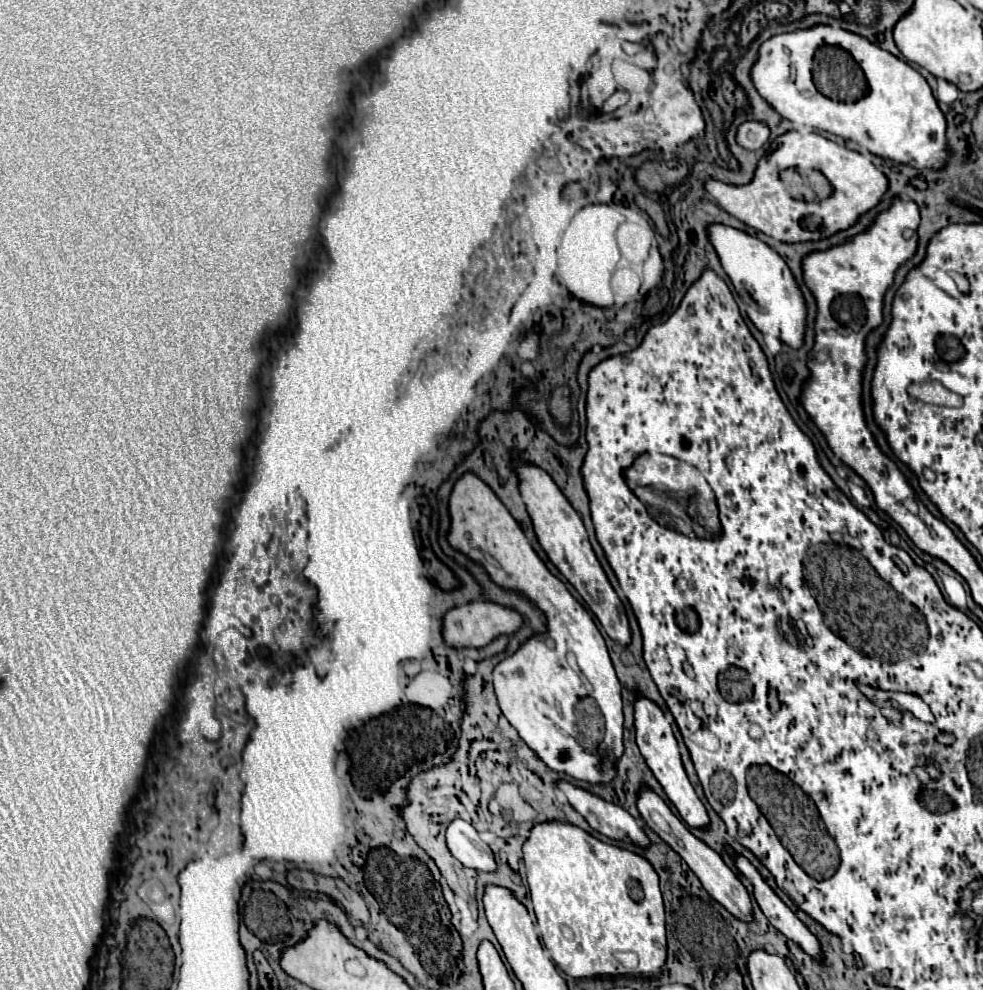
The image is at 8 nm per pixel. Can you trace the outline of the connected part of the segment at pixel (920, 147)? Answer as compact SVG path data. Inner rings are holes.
M813 25L813 27L807 27L807 29L795 29L795 31L789 31L789 33L773 35L773 37L767 39L765 43L761 43L761 47L759 47L755 67L751 67L751 81L753 81L755 89L759 91L759 95L761 95L771 107L773 107L779 115L783 115L785 119L789 119L789 121L793 121L793 123L801 123L801 125L807 125L807 127L813 127L813 129L821 129L821 131L827 131L827 133L839 135L839 137L843 137L843 139L853 139L853 141L857 141L861 147L865 147L865 149L867 149L869 153L873 153L873 155L879 155L879 157L885 157L885 159L893 159L893 161L897 161L897 163L913 165L913 167L917 167L917 169L925 169L925 167L935 167L935 169L939 169L939 167L945 165L945 159L947 159L947 145L945 145L945 117L943 117L941 109L937 107L937 101L935 101L935 97L933 97L933 93L931 93L931 87L927 85L925 77L923 77L917 69L913 69L909 63L897 59L897 57L891 55L889 51L881 49L879 45L871 43L869 39L865 39L865 37L861 37L861 35L857 35L857 33L851 33L851 31L847 31L847 29L839 29L839 27L833 27L833 25ZM813 55L815 55L815 75L813 75L813 79L815 79L815 85L819 87L819 91L815 89L813 79L811 79ZM863 75L865 75L865 79L867 79L867 87L869 87L869 91L867 91L867 95L865 95L863 99L859 99L859 103L853 103L853 101L857 101L857 99L853 99L853 93L851 93L851 97L835 99L835 101L843 101L843 103L831 103L831 99L823 97L823 95L825 95L823 89L827 89L825 85L831 85L831 81L837 81L837 85L839 85L839 81L841 81L841 85L845 83L845 87L853 89L853 81L865 81Z

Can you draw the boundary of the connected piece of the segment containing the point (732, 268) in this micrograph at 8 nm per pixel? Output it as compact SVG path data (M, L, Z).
M711 223L711 227L707 227L707 233L711 239L711 245L715 247L715 253L719 255L723 271L729 275L737 295L741 297L745 305L745 311L751 323L761 333L769 333L781 339L783 343L791 345L793 349L801 347L807 311L805 311L803 295L789 267L785 265L785 261L769 245L765 245L761 239L745 231L739 231L721 223Z

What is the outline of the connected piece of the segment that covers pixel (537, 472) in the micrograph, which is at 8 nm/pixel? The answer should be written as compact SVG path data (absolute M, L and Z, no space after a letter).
M527 463L519 467L519 493L533 521L533 529L539 539L539 545L547 553L549 561L577 589L577 593L583 597L583 601L589 605L589 609L595 613L595 617L603 625L605 633L611 639L627 645L631 641L631 633L629 633L629 621L627 621L623 603L619 601L617 593L607 581L607 575L591 549L591 543L589 543L589 537L579 513L571 507L571 503L567 503L565 495L559 491L551 475L547 475L547 471L543 471L541 467L527 467Z

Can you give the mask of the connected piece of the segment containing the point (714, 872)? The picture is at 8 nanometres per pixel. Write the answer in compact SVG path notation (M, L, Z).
M643 785L637 793L637 811L641 815L641 819L675 851L683 857L683 861L689 865L689 869L699 877L699 881L703 883L703 887L707 889L707 893L719 901L731 915L735 915L741 921L751 921L751 899L747 889L743 887L743 883L737 879L737 875L725 865L723 857L713 851L709 845L705 845L701 839L697 839L683 821L679 821L673 811L667 807L667 803L647 785Z

